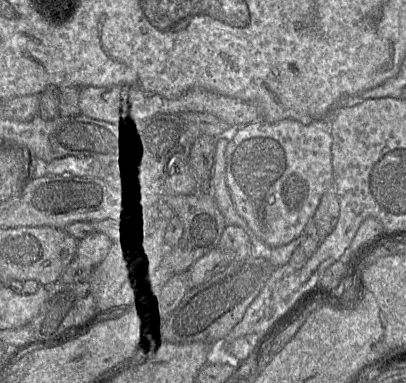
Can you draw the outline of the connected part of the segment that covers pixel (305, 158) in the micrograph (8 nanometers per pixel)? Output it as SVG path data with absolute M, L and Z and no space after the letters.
M284 119L275 123L259 120L233 129L230 135L230 142L228 142L226 148L226 178L236 211L246 221L256 237L271 247L288 245L300 238L307 223L313 219L322 196L328 190L333 189L332 136L330 133L317 127L317 125L304 125L293 119Z

